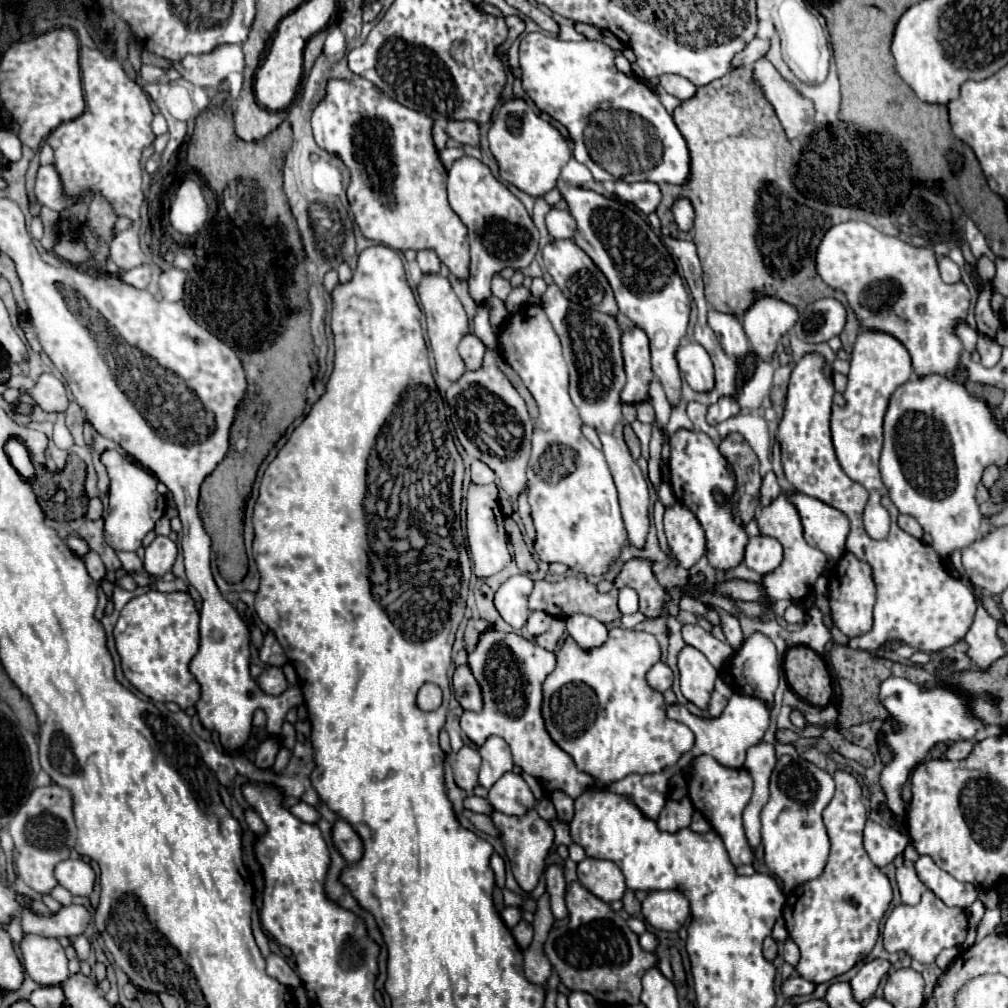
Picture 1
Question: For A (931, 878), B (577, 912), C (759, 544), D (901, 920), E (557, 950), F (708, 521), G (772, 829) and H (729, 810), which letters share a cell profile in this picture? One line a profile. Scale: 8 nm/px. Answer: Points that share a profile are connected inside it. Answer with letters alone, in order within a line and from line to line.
A
B E
C
D
F
G
H

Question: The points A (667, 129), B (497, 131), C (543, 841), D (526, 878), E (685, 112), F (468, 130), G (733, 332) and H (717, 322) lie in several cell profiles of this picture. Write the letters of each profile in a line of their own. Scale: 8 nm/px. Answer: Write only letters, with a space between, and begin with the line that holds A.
A
B
C D
E
F
G H

